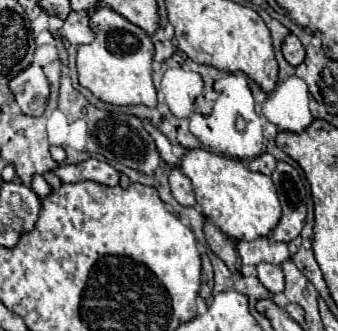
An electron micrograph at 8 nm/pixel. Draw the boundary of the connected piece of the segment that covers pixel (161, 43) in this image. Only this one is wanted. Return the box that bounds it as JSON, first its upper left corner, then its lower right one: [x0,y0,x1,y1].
[152,29,176,63]

